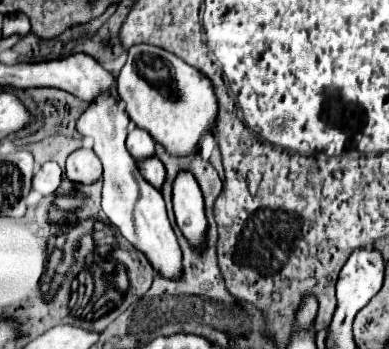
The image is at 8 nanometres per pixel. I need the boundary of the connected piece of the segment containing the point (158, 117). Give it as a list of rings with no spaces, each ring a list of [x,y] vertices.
[[[154,45],[130,47],[126,65],[116,83],[128,117],[136,127],[148,131],[170,155],[194,155],[200,149],[202,135],[214,133],[214,125],[218,123],[218,101],[212,81],[174,53]]]

